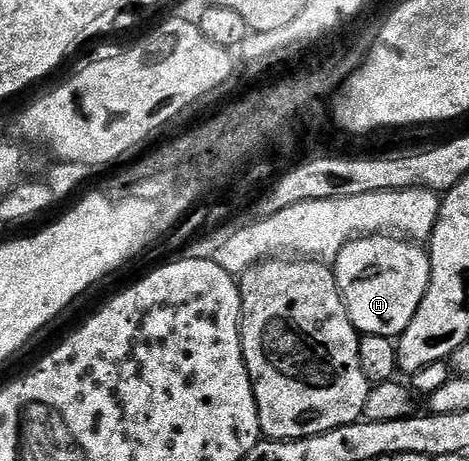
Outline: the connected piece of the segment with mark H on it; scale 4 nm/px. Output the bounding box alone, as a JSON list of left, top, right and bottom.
[331,235,429,340]

